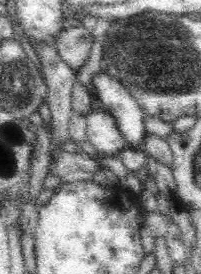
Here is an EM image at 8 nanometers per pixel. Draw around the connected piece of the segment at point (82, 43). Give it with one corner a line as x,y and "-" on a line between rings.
83,26
63,28
55,36
52,46
57,49
57,54
65,64
78,71
88,60
93,39

